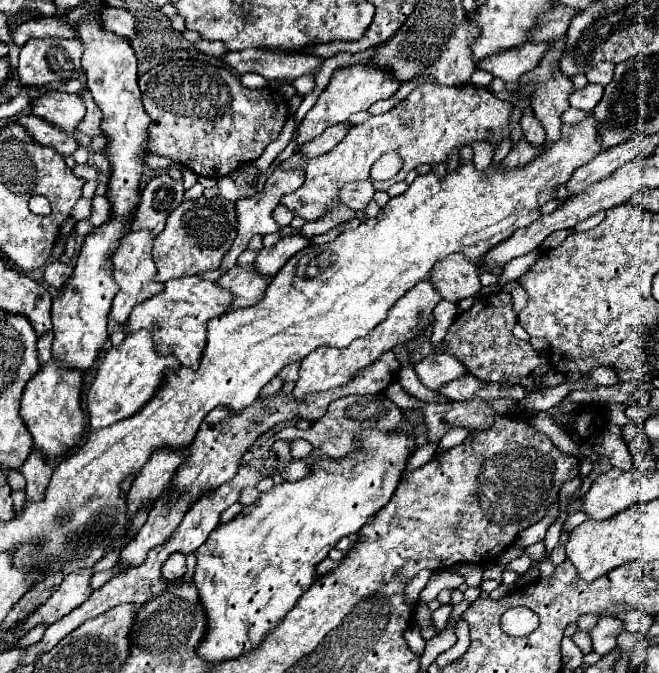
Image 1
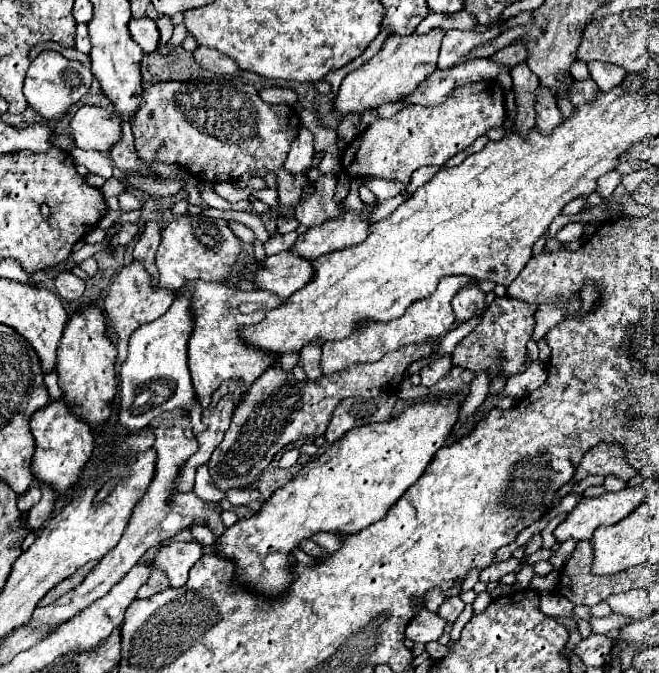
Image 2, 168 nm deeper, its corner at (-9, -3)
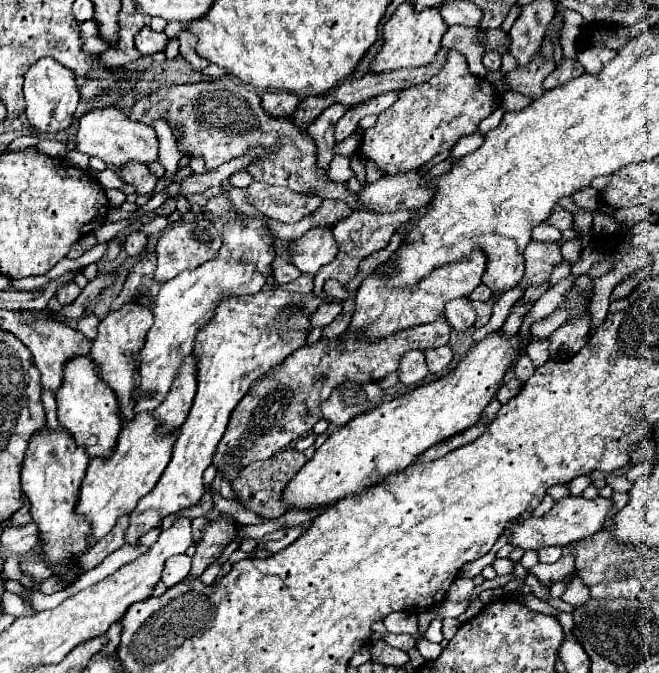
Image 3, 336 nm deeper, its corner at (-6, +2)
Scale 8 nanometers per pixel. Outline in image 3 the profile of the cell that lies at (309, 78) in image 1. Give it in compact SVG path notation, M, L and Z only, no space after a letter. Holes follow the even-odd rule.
M334 104L330 108L326 108L312 126L308 126L308 134L314 138L316 146L318 146L318 164L320 168L328 168L332 156L334 156L334 126L336 122L350 110L350 106L344 104Z

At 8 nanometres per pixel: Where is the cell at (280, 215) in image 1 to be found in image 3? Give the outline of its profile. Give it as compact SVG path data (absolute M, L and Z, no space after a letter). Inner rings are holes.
M216 80L160 88L152 96L138 100L132 106L130 118L144 124L152 124L158 118L164 118L180 126L184 130L180 138L180 150L190 156L202 156L208 170L216 170L220 164L242 156L254 146L278 146L278 150L272 152L268 158L262 158L246 168L254 180L288 186L292 192L298 194L344 200L350 208L358 208L358 196L346 188L346 182L330 180L328 172L318 166L318 150L308 132L298 130L288 118L268 116L260 106L260 96L248 86L230 86Z

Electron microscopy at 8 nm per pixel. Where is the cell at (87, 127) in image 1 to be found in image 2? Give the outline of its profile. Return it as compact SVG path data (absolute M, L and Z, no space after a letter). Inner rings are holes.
M123 119L123 123L121 123L121 141L113 143L113 149L109 149L107 155L111 157L113 165L121 171L135 171L139 175L149 175L149 169L145 167L145 163L139 159L139 155L135 151L133 131L131 131L131 125L127 119Z

